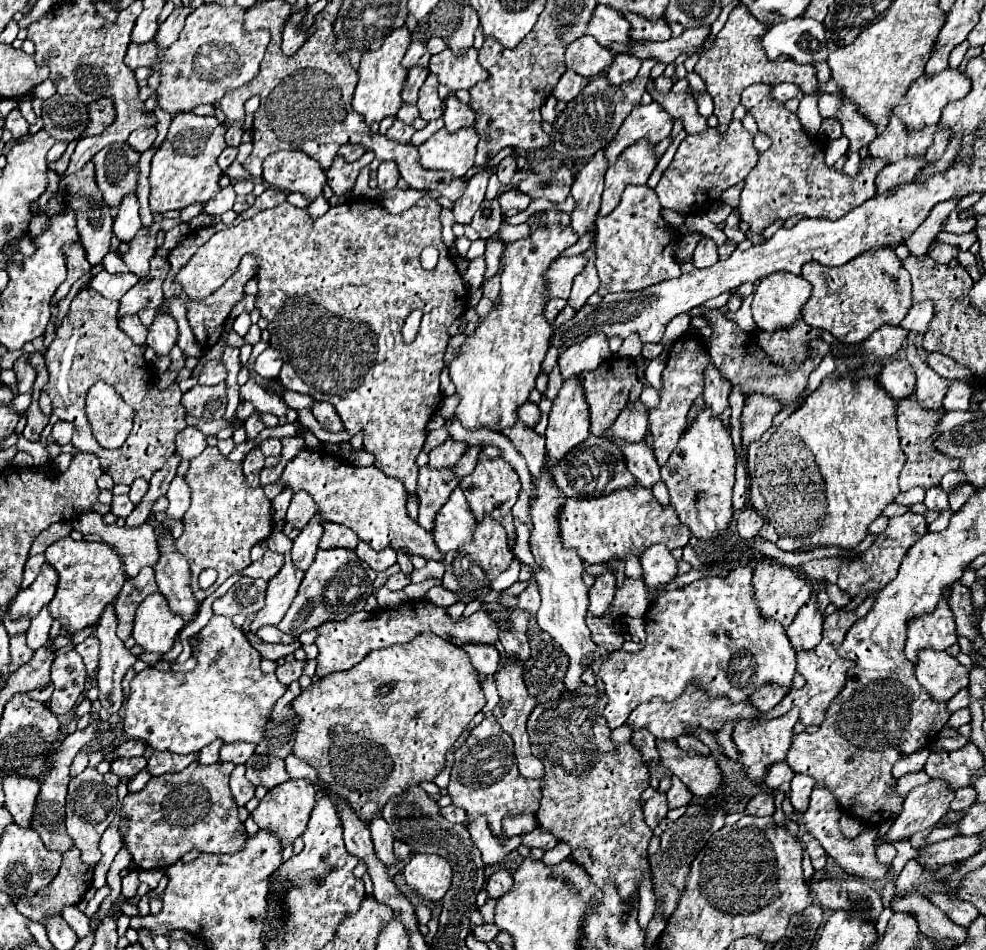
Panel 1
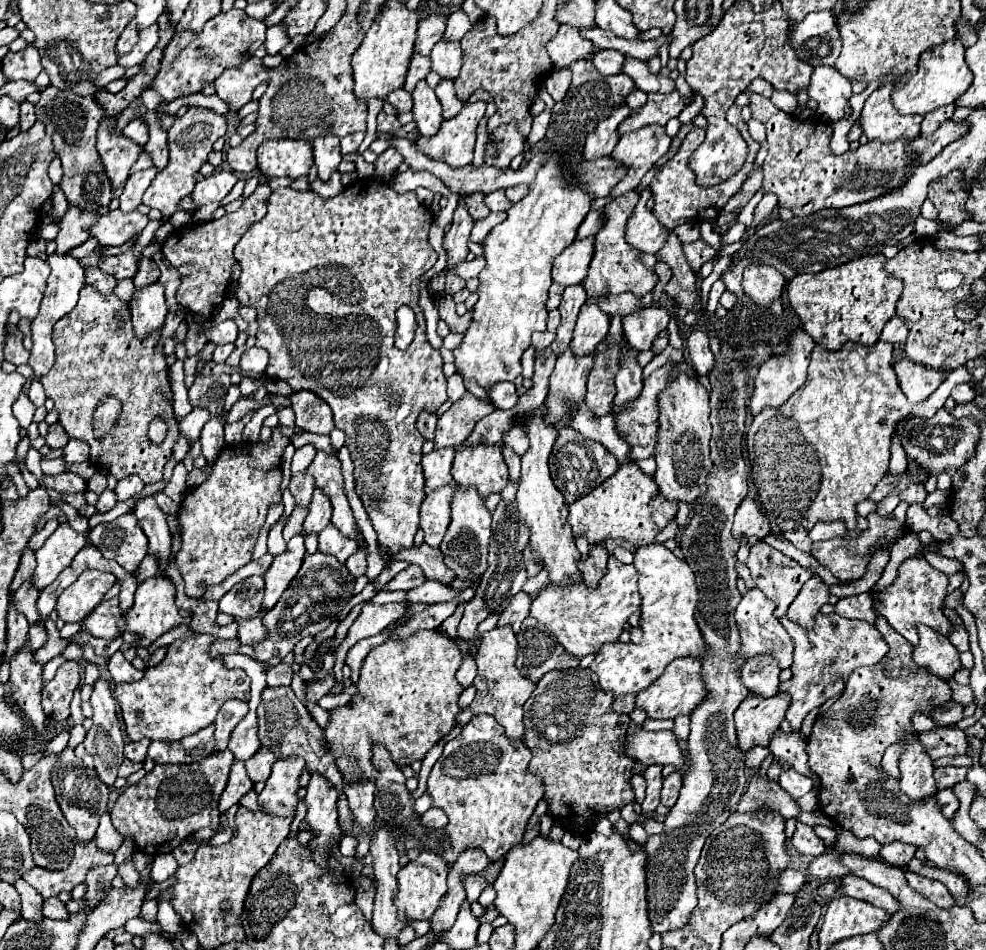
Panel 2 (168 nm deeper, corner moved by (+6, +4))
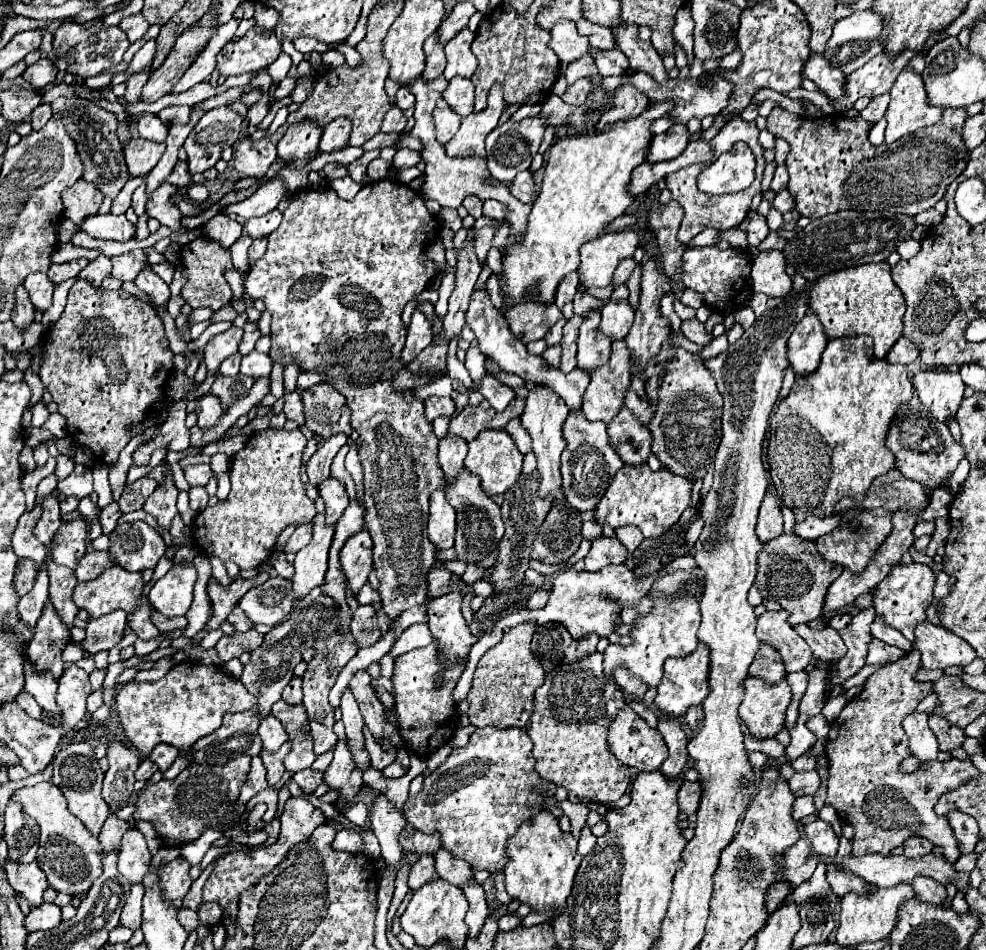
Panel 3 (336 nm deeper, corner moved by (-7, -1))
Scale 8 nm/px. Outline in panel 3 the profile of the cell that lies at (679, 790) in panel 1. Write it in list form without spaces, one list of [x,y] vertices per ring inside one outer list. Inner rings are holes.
[[[684,781],[680,791],[678,791],[678,807],[682,813],[692,815],[698,809],[698,801],[700,801],[700,783],[692,783],[692,781]]]

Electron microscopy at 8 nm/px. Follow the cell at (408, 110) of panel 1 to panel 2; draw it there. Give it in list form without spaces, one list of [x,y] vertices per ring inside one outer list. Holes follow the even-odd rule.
[[[403,88],[393,90],[393,92],[387,96],[387,100],[397,108],[397,112],[411,112],[411,108],[413,108],[413,98],[411,98],[411,94],[409,94],[407,90],[403,90]]]

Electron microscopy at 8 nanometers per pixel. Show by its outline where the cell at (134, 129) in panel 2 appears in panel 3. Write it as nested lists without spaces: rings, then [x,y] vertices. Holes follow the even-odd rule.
[[[144,115],[138,121],[138,133],[142,139],[164,143],[168,135],[168,127],[158,119],[158,115]]]

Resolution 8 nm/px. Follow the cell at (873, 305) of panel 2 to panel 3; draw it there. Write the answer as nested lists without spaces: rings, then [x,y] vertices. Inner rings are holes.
[[[886,261],[842,269],[820,277],[810,289],[808,305],[812,311],[816,311],[828,339],[870,335],[874,339],[878,359],[886,357],[890,347],[902,337],[902,317],[906,303],[890,277],[890,265]]]

